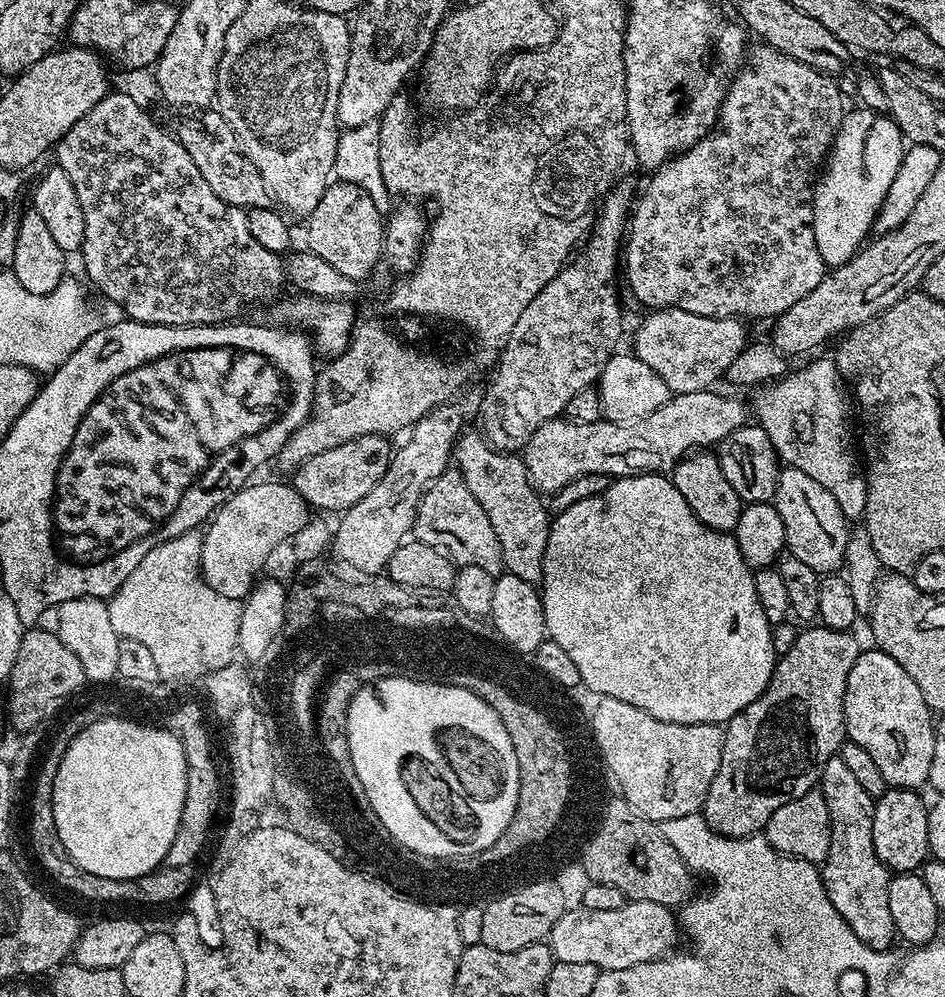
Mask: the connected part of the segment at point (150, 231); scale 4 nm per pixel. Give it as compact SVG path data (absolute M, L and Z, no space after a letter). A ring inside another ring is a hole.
M109 91L103 105L90 114L83 116L78 130L66 133L54 149L55 163L70 178L74 185L74 194L78 194L78 206L82 206L82 218L86 222L84 231L84 272L92 279L92 284L108 300L113 300L121 308L123 315L130 320L143 324L173 324L175 328L199 326L201 324L227 324L235 321L251 304L264 304L272 300L280 292L280 287L286 284L286 264L277 253L266 250L250 234L248 213L243 208L233 208L231 204L222 202L214 190L210 190L206 178L202 178L202 170L194 166L194 158L186 154L186 150L171 131L163 132L152 121L152 116L132 96L124 92Z

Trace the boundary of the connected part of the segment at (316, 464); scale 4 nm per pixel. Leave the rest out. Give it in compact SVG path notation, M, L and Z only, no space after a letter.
M362 434L362 438L350 438L350 442L342 442L342 446L334 446L334 450L322 450L322 454L314 454L302 466L296 469L290 483L296 495L304 499L304 503L313 509L321 508L321 513L336 512L342 514L354 502L362 502L370 490L386 474L388 464L394 451L389 437L378 434Z

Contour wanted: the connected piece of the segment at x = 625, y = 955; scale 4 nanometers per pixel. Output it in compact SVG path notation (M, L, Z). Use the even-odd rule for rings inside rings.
M628 900L618 910L590 910L583 906L569 908L554 922L550 947L552 955L559 962L590 962L590 966L598 966L601 970L626 970L626 966L638 966L642 962L663 960L673 951L672 948L680 940L682 928L678 916L673 909L649 900Z

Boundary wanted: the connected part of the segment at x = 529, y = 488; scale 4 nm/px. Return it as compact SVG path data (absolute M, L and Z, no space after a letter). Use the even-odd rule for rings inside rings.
M465 431L457 440L454 449L454 464L460 476L470 486L470 494L478 498L478 506L486 510L486 518L490 518L490 526L494 526L494 534L498 534L498 546L502 546L502 562L504 571L518 574L518 578L526 578L526 582L539 585L544 579L542 566L546 554L550 512L542 501L541 493L536 491L523 459L519 455L493 448L479 431Z

